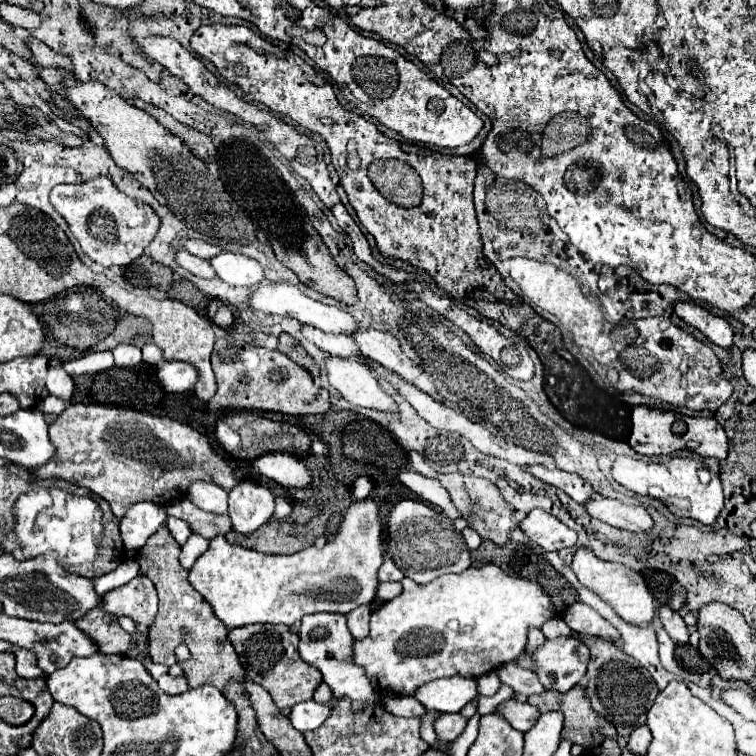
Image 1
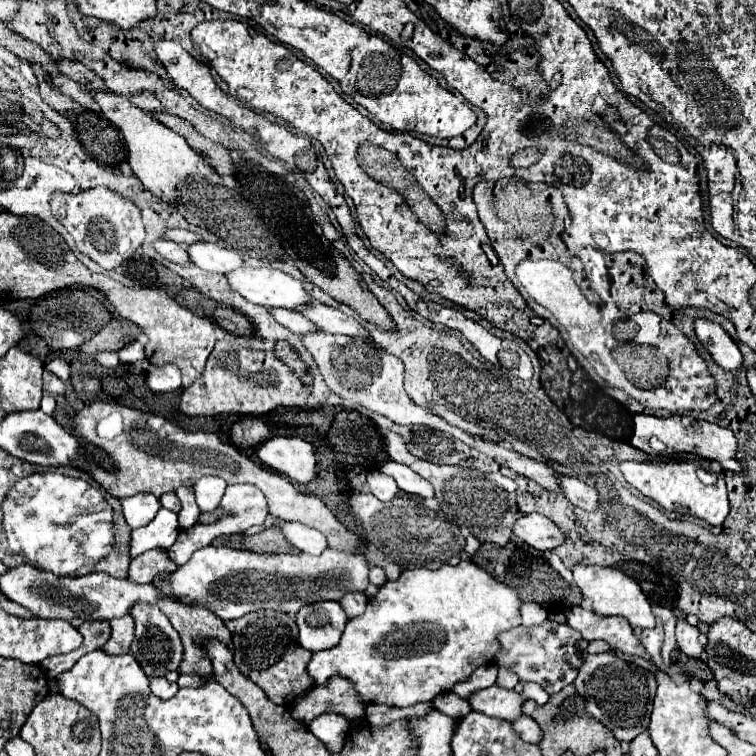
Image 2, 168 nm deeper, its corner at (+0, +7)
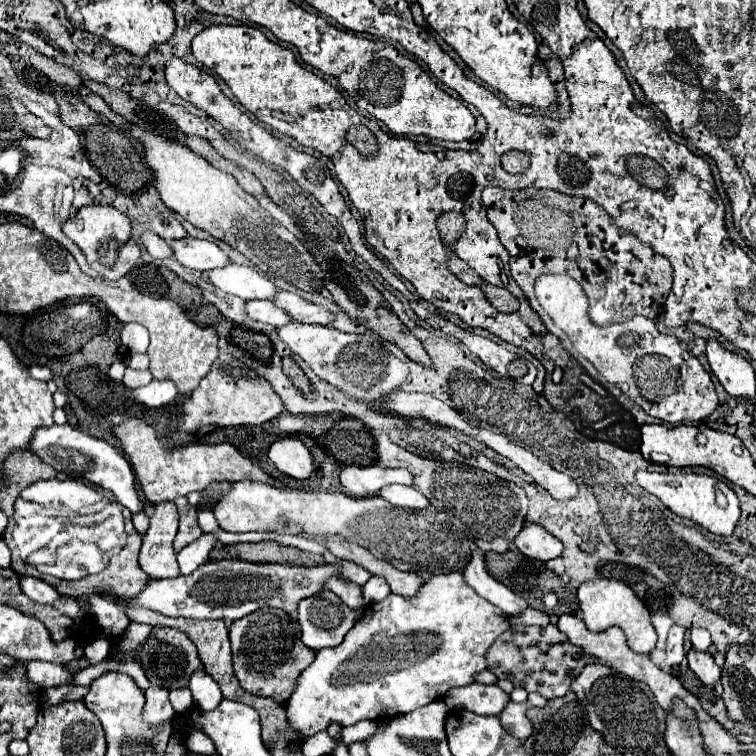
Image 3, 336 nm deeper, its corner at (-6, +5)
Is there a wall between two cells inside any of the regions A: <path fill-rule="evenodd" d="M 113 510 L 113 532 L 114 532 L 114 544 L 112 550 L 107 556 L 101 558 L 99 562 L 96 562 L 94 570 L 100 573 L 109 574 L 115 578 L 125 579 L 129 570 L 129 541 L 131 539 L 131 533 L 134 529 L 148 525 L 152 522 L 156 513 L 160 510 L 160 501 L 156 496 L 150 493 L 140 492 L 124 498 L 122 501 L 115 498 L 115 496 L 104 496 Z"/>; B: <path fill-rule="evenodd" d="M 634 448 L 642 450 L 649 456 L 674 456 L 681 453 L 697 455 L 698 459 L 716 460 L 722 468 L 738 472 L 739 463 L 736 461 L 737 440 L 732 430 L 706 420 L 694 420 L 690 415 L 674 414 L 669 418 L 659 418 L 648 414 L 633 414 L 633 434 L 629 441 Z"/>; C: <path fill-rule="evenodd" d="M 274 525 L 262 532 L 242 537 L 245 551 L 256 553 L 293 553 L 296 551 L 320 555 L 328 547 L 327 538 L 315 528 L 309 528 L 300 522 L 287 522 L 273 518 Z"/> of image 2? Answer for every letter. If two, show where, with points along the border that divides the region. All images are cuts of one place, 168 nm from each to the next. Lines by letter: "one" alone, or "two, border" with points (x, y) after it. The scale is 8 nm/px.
A: two, border (121, 501), (123, 517), (132, 530)
B: one
C: two, border (274, 525), (276, 524), (282, 530), (283, 535), (290, 542), (294, 550)

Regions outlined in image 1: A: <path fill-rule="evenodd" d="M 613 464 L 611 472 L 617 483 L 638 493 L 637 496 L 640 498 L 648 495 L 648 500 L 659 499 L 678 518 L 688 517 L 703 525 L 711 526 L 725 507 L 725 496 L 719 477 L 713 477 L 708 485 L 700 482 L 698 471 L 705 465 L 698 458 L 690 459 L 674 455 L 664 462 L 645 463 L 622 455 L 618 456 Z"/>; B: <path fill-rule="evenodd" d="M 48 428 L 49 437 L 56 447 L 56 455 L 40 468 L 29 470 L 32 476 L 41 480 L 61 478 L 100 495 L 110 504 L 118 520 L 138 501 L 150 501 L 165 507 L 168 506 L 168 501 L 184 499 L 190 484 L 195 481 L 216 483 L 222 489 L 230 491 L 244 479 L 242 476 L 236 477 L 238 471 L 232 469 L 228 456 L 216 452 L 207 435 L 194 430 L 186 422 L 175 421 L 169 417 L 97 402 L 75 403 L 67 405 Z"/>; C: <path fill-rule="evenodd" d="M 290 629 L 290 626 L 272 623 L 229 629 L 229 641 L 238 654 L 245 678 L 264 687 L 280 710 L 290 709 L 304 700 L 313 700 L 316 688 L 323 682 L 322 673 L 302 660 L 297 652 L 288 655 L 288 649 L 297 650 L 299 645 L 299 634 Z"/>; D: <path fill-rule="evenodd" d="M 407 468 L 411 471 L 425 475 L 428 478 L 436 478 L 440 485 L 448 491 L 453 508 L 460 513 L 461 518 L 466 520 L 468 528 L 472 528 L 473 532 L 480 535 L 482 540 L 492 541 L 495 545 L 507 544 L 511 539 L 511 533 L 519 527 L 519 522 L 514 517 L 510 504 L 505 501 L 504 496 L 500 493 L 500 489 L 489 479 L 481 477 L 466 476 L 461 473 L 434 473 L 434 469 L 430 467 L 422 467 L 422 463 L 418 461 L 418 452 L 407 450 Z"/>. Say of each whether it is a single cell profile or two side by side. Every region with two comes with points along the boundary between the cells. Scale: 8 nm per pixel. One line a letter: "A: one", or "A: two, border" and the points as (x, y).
A: one
B: one
C: one
D: one

